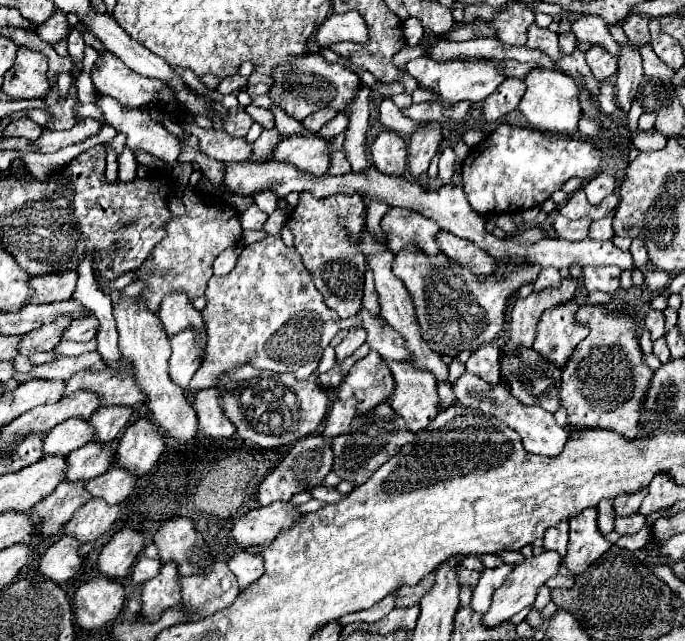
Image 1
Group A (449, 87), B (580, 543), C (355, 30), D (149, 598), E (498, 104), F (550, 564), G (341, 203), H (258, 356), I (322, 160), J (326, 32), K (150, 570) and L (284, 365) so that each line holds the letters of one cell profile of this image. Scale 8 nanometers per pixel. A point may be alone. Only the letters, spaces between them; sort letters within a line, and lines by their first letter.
A
B
C J
D
E
F
G
H L
I
K

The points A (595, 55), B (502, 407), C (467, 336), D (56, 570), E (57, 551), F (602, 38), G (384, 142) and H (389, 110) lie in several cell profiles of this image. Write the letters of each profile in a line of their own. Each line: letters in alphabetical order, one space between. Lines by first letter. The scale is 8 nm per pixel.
A
B
C
D E
F
G
H

